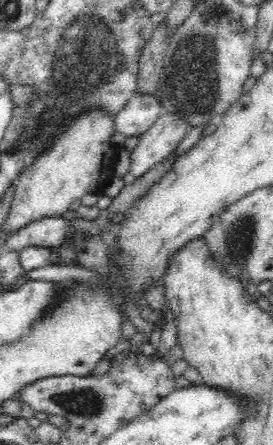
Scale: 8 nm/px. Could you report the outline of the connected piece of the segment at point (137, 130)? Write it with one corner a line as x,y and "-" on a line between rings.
138,90
114,116
115,130
127,137
139,137
157,122
161,109
161,101
156,94
142,93

